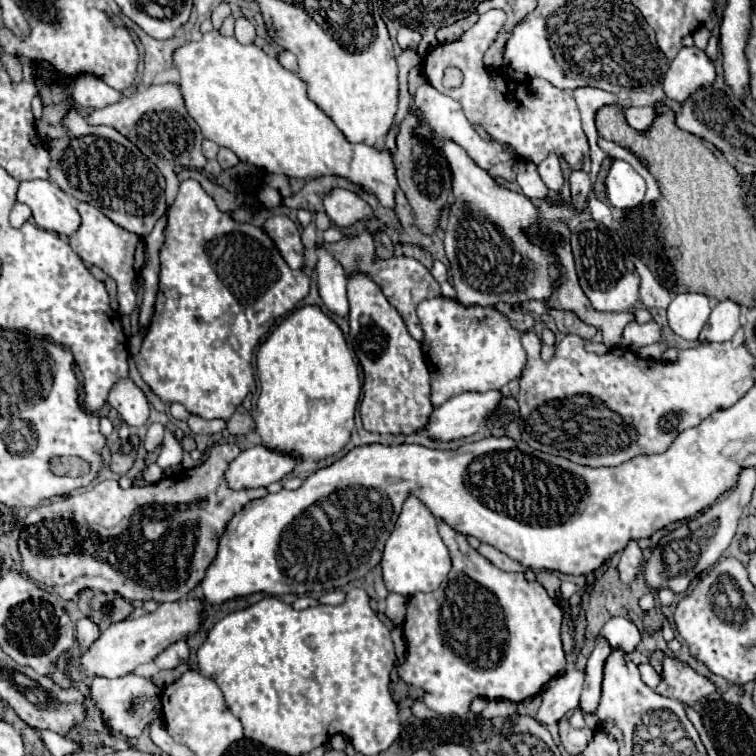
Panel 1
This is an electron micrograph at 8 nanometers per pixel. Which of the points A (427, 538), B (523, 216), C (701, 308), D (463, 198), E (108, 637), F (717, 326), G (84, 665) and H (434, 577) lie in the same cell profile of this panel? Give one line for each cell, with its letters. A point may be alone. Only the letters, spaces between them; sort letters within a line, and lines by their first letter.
A H
B D
C
E G
F

